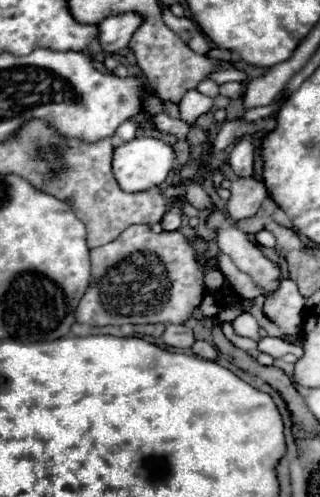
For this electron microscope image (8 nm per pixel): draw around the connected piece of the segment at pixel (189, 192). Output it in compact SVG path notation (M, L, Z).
M187 178L187 180L181 180L181 182L185 184L185 196L187 196L187 200L189 200L195 208L199 208L199 210L203 210L203 208L211 210L211 208L213 208L209 194L207 194L195 180Z

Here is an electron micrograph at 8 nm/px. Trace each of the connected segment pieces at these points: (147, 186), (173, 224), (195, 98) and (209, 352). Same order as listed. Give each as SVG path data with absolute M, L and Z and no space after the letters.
M139 136L125 144L115 146L111 166L113 166L115 180L123 192L143 192L159 186L173 170L173 162L175 162L175 152L167 142L151 136Z
M179 202L173 206L173 210L169 210L169 212L163 216L161 226L163 226L165 230L177 230L177 228L181 226L181 204L179 204Z
M189 90L181 99L181 120L193 126L201 114L211 110L211 106L213 106L213 98L203 96L197 90Z
M195 342L193 346L191 346L191 350L193 350L193 354L195 356L199 356L199 358L203 358L203 360L215 360L217 358L217 350L215 350L215 346L213 344L209 344L209 342Z

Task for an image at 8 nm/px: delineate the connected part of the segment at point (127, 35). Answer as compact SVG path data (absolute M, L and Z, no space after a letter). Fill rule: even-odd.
M119 14L119 16L107 16L107 20L99 22L97 28L97 40L101 48L109 54L117 54L127 48L133 32L139 28L143 18L139 14Z

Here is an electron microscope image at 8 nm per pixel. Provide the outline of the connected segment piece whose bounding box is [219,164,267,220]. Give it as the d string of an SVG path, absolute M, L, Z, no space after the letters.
M221 164L219 170L223 172L225 178L231 180L231 198L227 204L227 212L233 220L243 220L243 218L251 218L261 202L267 196L267 188L263 182L255 180L255 178L239 178L231 172L231 168L227 164Z

